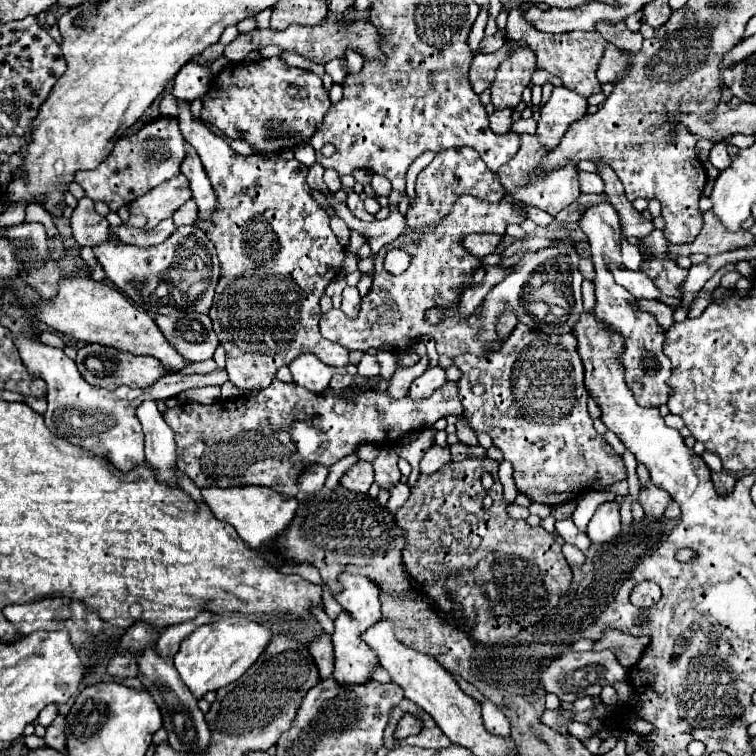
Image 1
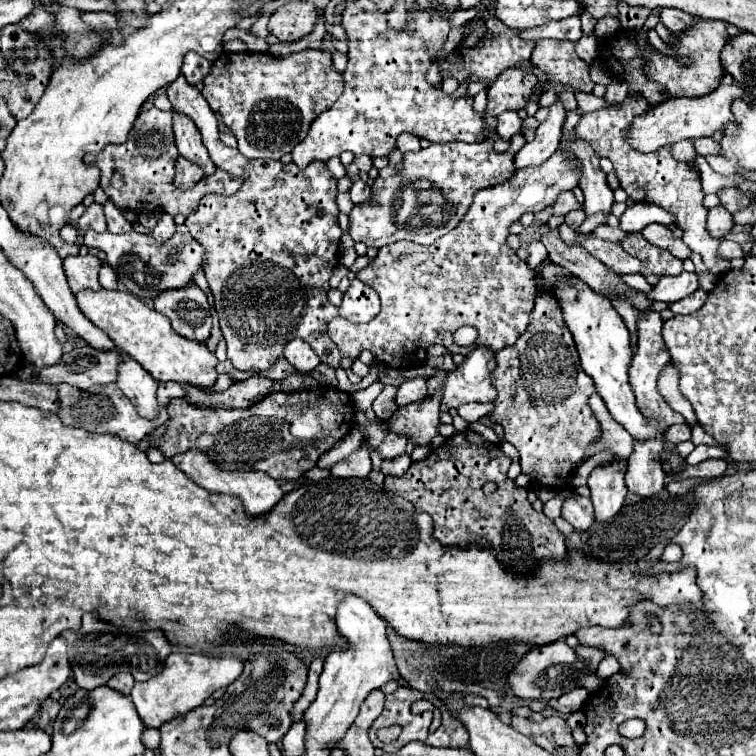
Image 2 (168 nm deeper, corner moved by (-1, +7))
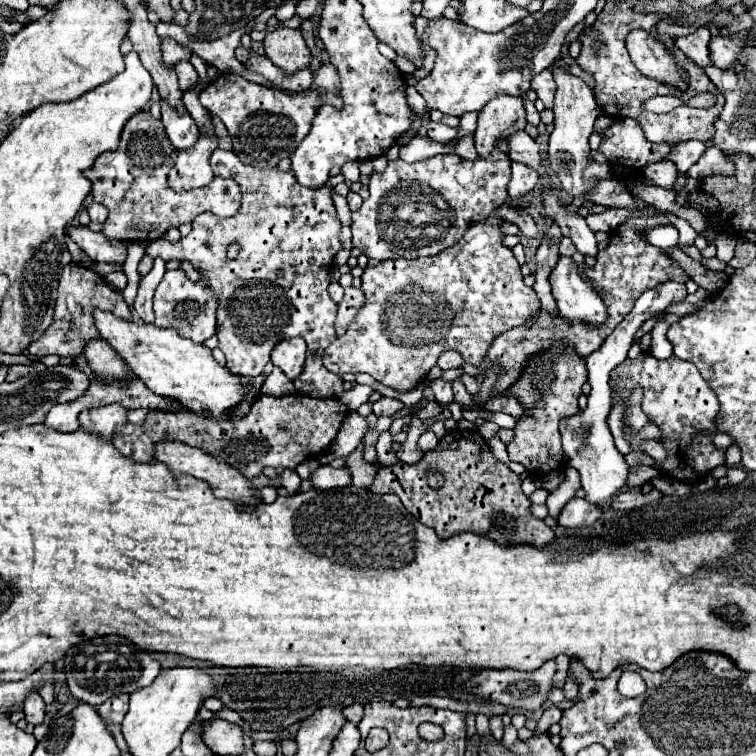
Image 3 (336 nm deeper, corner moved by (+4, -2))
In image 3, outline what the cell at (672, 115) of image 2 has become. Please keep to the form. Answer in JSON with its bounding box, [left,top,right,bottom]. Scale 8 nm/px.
[599,118,673,170]

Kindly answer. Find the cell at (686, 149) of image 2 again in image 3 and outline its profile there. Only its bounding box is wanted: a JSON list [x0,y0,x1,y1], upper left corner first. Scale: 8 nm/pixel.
[643,162,677,188]

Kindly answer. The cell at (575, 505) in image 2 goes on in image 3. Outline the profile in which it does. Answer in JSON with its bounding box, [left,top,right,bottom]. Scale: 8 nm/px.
[559,498,601,528]

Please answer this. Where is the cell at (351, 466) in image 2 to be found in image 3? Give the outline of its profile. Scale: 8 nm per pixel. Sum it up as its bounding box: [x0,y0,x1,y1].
[311,466,351,490]

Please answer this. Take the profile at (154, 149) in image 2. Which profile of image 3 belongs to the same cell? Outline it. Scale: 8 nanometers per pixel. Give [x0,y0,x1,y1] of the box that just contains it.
[85,110,241,242]

